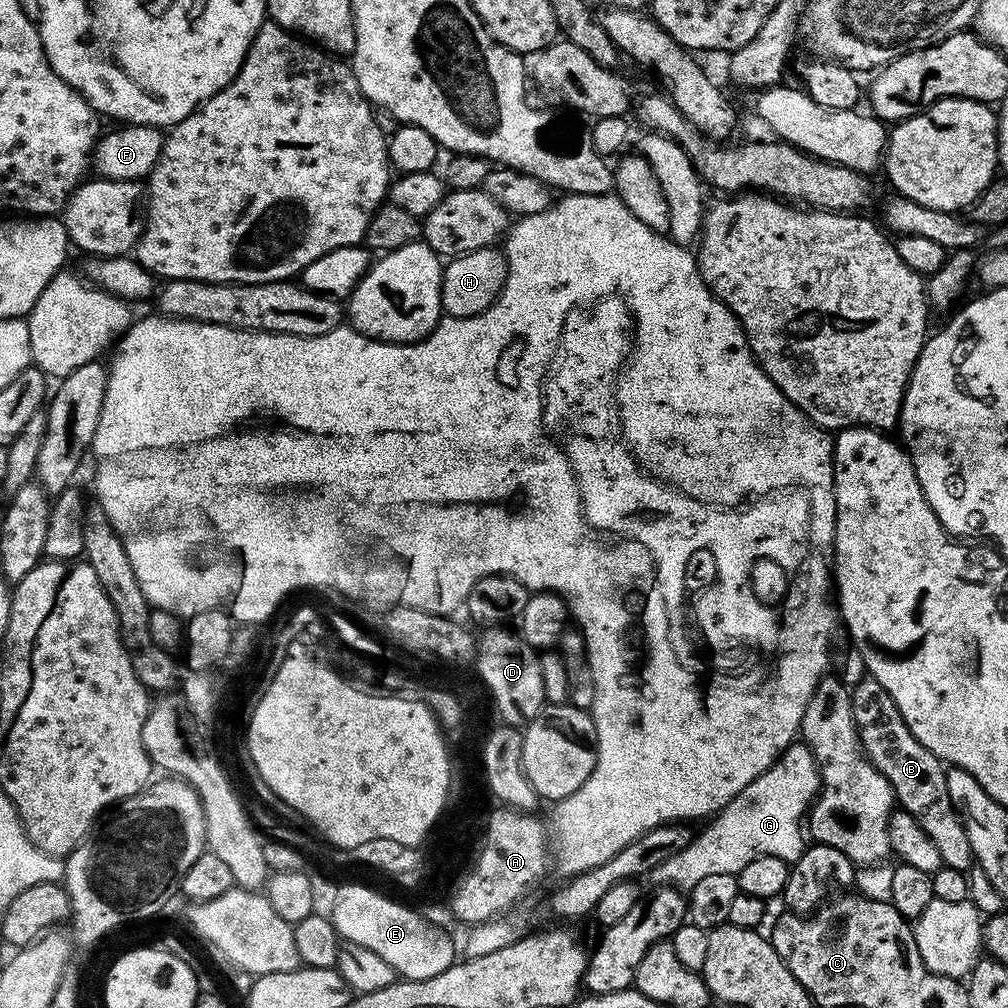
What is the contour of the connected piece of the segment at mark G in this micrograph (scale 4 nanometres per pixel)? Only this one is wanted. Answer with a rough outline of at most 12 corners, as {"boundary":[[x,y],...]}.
{"boundary":[[793,742],[648,873],[689,892],[758,856],[796,863],[820,788]]}

